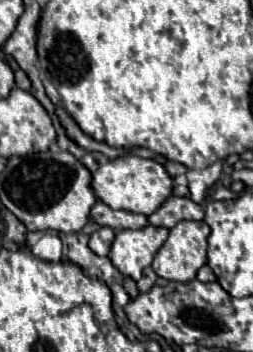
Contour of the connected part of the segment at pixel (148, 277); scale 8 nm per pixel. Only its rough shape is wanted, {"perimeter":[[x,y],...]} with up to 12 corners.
{"perimeter":[[146,267],[142,279],[138,281],[140,291],[156,283],[156,273]]}

